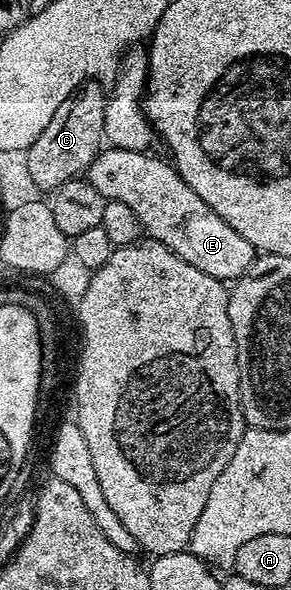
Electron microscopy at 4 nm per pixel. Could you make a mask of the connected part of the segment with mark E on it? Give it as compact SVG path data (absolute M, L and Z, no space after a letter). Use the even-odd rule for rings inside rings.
M112 146L106 147L90 162L87 169L87 181L103 196L105 201L118 200L126 205L128 209L133 210L138 216L144 235L148 237L148 239L158 240L160 244L167 246L167 250L171 250L179 258L183 258L183 262L195 266L195 270L203 270L203 274L207 274L211 278L222 282L236 282L236 280L253 265L255 250L251 246L251 242L247 242L247 238L243 238L243 234L231 230L231 226L227 226L227 222L223 218L219 218L219 214L215 214L211 210L211 206L207 206L207 202L203 202L203 198L199 198L199 194L195 194L195 190L191 190L191 186L187 186L187 182L183 182L183 178L178 174L176 168L173 167L168 159L160 160L159 157L153 155L154 154L150 154L149 152L132 152L131 150L123 150L122 148Z

